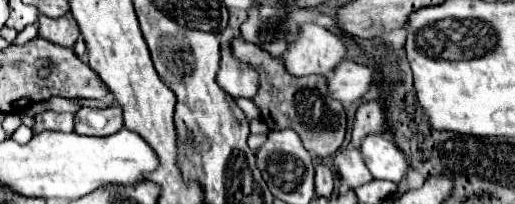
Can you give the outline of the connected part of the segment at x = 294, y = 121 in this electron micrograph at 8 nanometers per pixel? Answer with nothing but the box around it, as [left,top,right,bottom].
[231,37,347,157]

